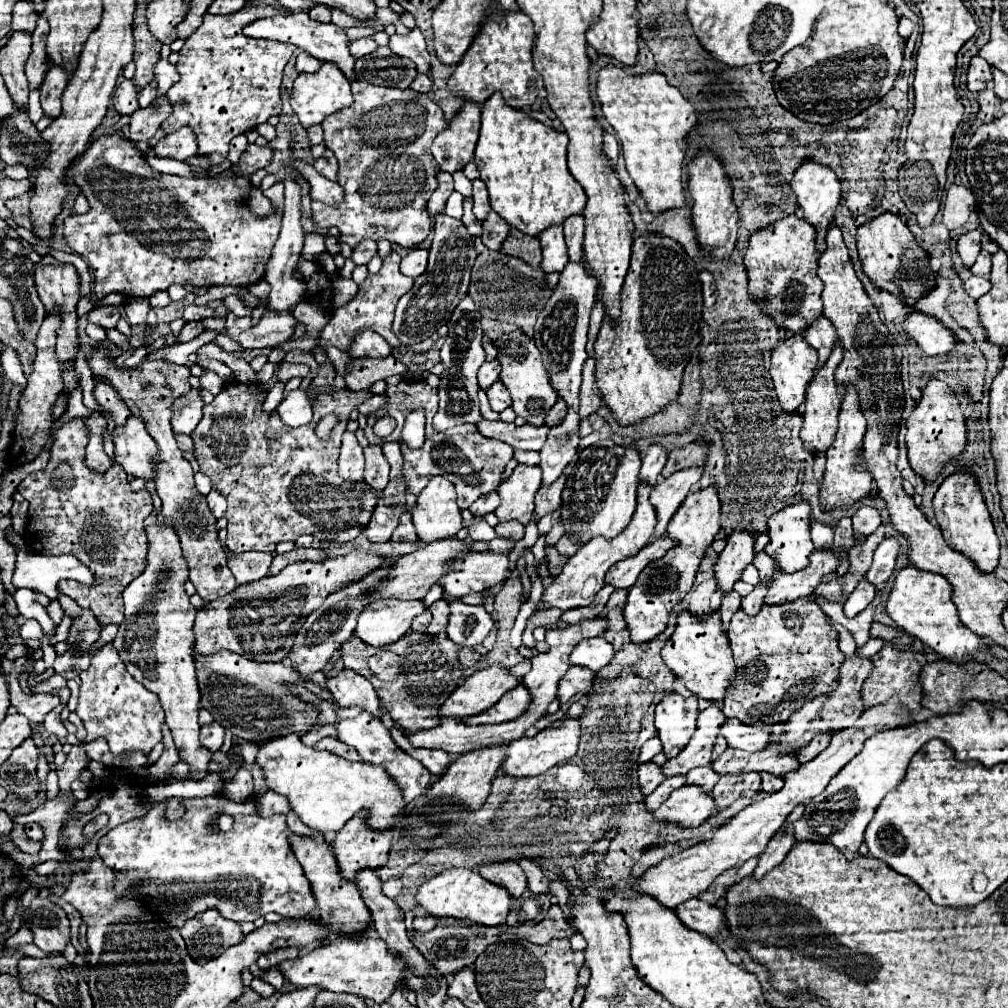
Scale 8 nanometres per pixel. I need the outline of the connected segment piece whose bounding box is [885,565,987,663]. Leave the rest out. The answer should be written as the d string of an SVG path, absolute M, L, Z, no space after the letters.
M913 565L903 567L891 585L889 599L885 603L885 613L897 623L899 629L909 633L911 637L921 639L925 645L929 645L935 653L941 657L961 663L971 659L977 651L987 649L985 639L969 631L957 617L957 609L953 607L953 601L949 601L949 583L941 579L937 573L925 573L917 571Z

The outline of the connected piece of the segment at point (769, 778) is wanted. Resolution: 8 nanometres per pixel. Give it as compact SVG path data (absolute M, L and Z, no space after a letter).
M761 775L761 791L765 793L775 793L783 787L783 779L781 777L773 777L773 775Z

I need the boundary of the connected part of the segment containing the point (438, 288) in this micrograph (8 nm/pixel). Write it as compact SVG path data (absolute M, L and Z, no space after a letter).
M447 215L435 217L433 227L433 245L429 249L429 265L425 275L415 279L415 285L409 293L405 293L395 309L393 333L399 337L401 345L417 345L431 337L441 325L451 319L451 313L459 305L459 301L467 295L469 289L469 275L475 261L475 247L473 237L465 231L461 221L455 221Z

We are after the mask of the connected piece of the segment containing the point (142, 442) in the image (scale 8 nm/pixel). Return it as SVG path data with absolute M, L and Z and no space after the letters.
M127 417L125 425L113 429L115 461L125 469L127 475L155 479L151 459L157 455L157 447L145 429L145 423L137 417Z

